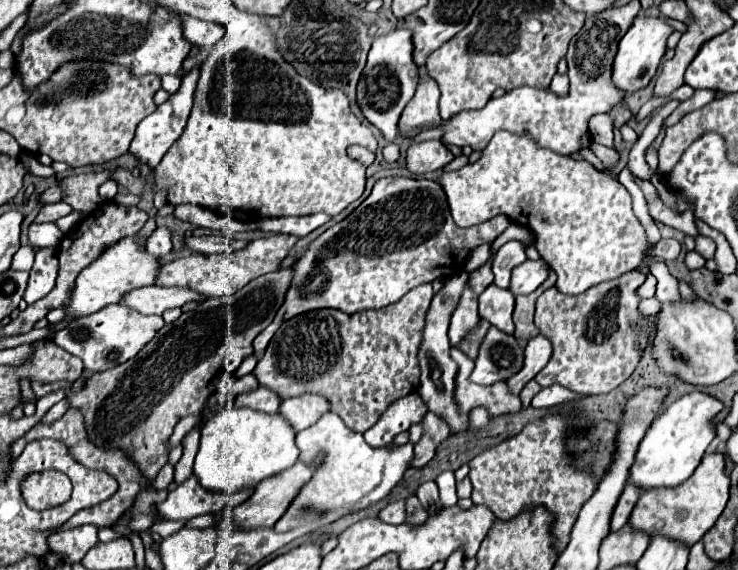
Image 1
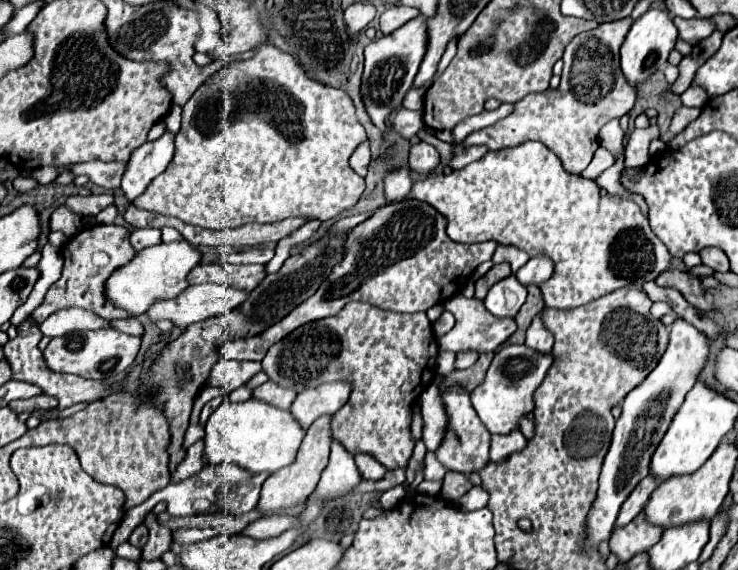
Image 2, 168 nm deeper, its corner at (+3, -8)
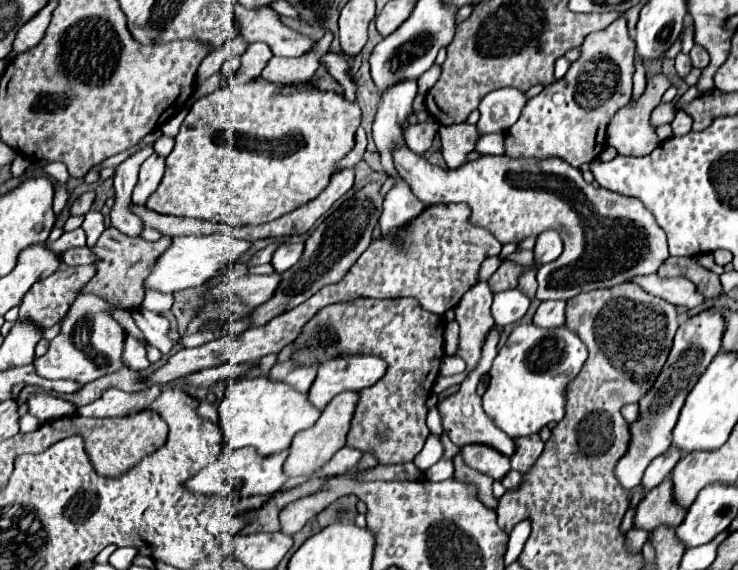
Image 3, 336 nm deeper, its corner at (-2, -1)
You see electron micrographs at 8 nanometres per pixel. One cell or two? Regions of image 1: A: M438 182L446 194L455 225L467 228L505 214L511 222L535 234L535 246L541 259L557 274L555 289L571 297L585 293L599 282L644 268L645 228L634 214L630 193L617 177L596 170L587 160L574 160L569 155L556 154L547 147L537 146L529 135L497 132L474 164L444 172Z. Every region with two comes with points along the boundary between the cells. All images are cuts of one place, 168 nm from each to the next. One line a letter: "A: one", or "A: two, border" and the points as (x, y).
A: one

